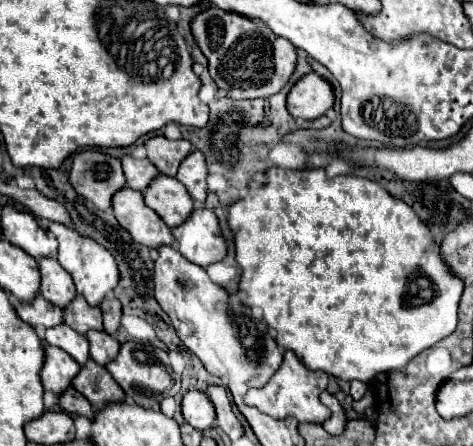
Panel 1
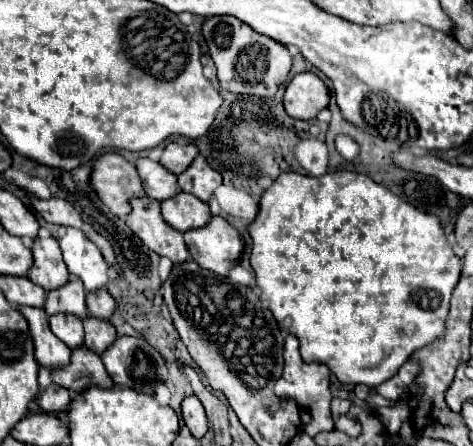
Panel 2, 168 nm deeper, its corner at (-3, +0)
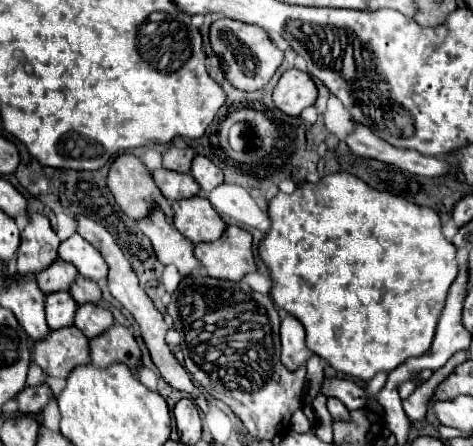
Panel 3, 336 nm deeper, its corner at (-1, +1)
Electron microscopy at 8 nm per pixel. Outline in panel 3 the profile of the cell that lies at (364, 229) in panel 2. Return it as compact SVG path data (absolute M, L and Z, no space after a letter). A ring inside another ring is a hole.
M341 171L341 173L325 175L323 179L319 179L319 183L303 183L291 195L279 191L269 201L269 219L271 219L271 229L259 241L259 257L267 265L271 281L273 281L269 295L279 309L285 309L289 315L293 315L295 319L301 321L301 325L305 327L305 333L307 333L307 337L305 337L307 349L311 349L315 355L325 359L337 373L369 381L379 371L389 373L397 365L401 365L405 359L423 355L431 347L437 319L441 315L441 307L445 305L445 295L449 291L449 285L457 277L457 255L455 255L457 249L451 241L445 239L445 235L441 231L439 215L433 209L419 207L419 205L415 205L403 197L391 195L387 191L377 191L377 189L369 187L365 181L361 181L359 177Z

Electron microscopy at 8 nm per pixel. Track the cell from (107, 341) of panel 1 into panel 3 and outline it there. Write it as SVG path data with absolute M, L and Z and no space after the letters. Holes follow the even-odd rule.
M79 305L77 315L75 315L75 327L83 331L87 339L99 337L113 325L113 315L109 309L99 307L99 305Z

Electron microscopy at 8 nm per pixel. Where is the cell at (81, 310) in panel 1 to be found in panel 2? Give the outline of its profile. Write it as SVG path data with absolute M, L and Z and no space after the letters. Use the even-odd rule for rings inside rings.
M69 278L67 284L63 284L63 288L51 290L47 292L47 314L75 314L79 318L85 318L87 312L87 304L85 304L85 288L83 284L79 284L79 280Z

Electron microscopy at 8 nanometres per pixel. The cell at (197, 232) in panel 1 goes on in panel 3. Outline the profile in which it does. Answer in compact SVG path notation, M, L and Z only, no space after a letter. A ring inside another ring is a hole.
M229 225L217 241L197 243L195 257L205 267L207 275L227 281L241 281L243 275L255 271L251 241L253 239L245 229Z

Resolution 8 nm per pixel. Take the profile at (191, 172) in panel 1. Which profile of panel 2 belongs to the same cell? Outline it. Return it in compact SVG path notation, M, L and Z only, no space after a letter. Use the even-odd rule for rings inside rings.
M201 154L191 162L191 166L183 174L179 174L179 186L181 186L181 190L197 196L203 202L207 202L211 198L213 190L221 182L223 182L221 174L215 172Z

